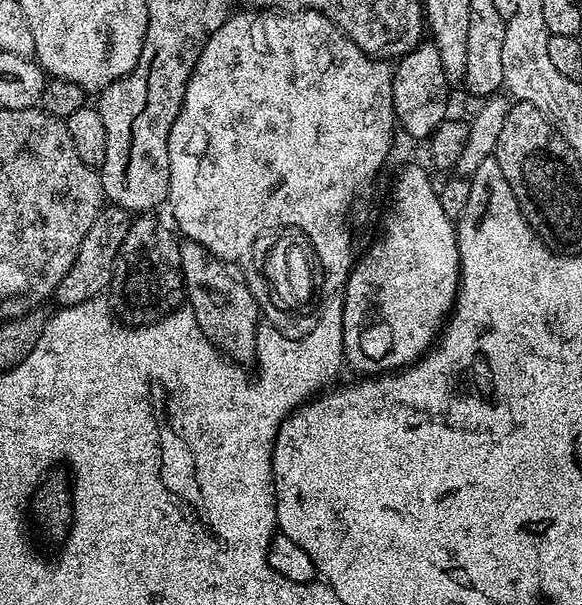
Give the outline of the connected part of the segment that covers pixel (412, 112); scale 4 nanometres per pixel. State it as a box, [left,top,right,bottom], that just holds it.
[392,44,451,139]

